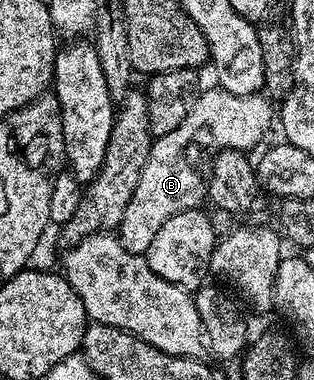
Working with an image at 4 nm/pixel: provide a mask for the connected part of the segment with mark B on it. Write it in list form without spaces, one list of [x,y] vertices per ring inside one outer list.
[[[227,88],[220,89],[202,89],[183,122],[167,135],[154,137],[153,149],[147,156],[147,164],[143,164],[143,172],[139,172],[139,184],[135,184],[131,204],[127,204],[127,212],[123,212],[119,227],[119,237],[127,252],[145,255],[147,248],[151,248],[151,240],[155,240],[159,228],[163,228],[171,216],[184,210],[196,210],[202,205],[201,201],[206,201],[206,179],[185,159],[189,146],[249,152],[252,146],[264,140],[269,125],[272,122],[274,125],[275,106],[264,93],[241,96],[232,94]]]

